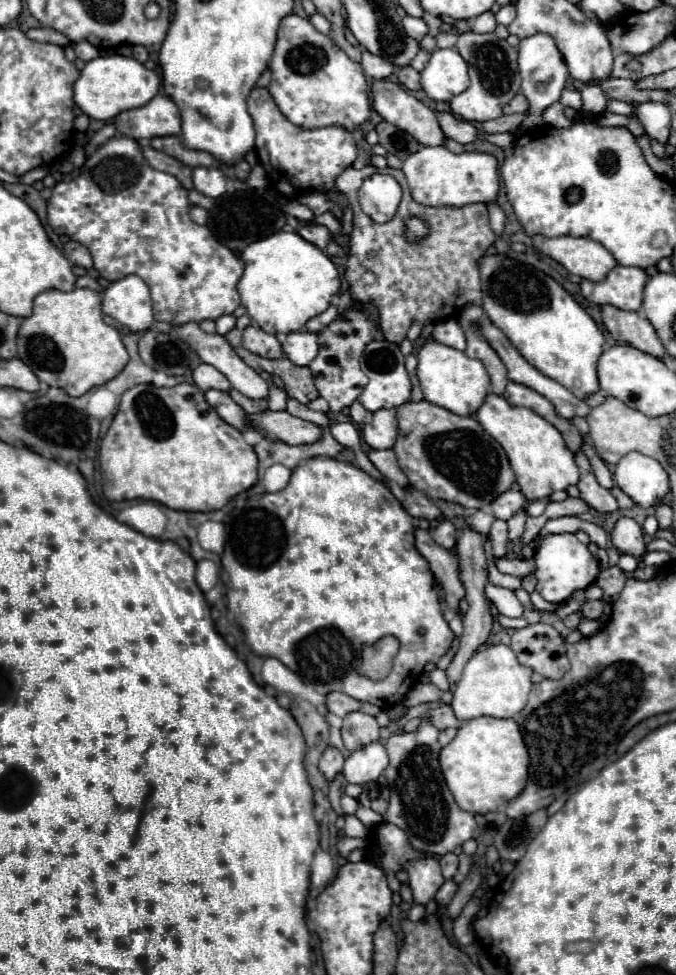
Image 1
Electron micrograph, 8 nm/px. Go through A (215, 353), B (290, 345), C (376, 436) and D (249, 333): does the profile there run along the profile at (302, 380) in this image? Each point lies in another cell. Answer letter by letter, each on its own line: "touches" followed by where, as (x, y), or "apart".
A: touches (238, 355)
B: touches (294, 363)
C: apart
D: touches (256, 353)

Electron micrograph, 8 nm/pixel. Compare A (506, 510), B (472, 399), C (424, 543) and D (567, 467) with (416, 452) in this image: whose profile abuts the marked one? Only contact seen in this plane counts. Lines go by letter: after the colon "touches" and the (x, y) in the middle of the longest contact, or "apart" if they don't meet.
A: touches (499, 495)
B: touches (447, 409)
C: apart
D: touches (500, 445)

